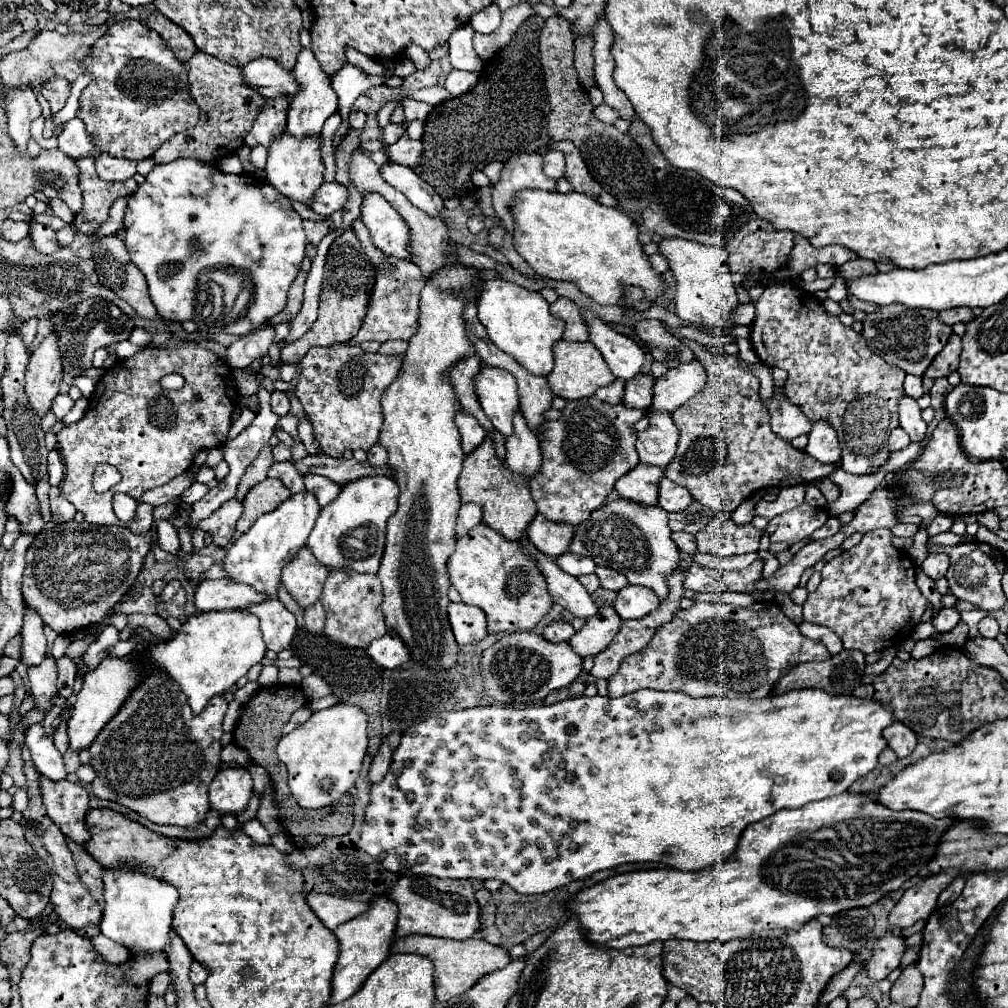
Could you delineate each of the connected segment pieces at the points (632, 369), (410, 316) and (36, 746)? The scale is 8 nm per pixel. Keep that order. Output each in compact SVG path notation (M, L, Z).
M581 311L587 325L589 325L589 341L603 353L609 369L617 379L629 381L635 375L643 371L645 353L643 349L629 337L613 331L607 327L605 321L601 321L597 315L589 311Z
M361 219L355 221L355 233L357 239L361 241L361 247L365 249L367 257L373 261L375 269L375 285L373 285L373 293L371 293L371 301L369 301L369 309L365 315L365 321L359 329L359 333L347 343L347 345L359 345L363 341L395 341L395 339L403 339L407 341L415 331L417 331L417 311L419 311L419 291L425 285L425 277L419 271L419 267L415 263L409 261L399 261L395 257L387 257L383 255L371 241L371 235L367 231L367 227L363 225Z
M57 709L49 713L41 723L35 723L35 727L29 727L25 733L25 745L31 751L31 759L37 771L53 781L59 781L65 779L65 769L63 769L63 755L57 751L53 743L55 717Z

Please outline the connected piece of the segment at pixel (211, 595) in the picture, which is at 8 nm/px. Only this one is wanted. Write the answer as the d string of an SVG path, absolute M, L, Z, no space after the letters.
M231 579L217 581L201 581L195 589L195 607L197 611L227 611L241 609L249 603L259 603L263 595L259 595L253 587L243 583L233 583Z

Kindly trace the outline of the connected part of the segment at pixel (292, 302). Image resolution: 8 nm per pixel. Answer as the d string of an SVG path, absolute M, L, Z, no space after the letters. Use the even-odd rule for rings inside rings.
M299 273L299 277L293 281L291 289L289 289L289 299L287 299L287 307L275 315L271 321L267 321L267 325L277 325L277 323L283 323L283 321L291 321L297 313L299 313L299 307L303 303L303 283L305 283L305 275Z

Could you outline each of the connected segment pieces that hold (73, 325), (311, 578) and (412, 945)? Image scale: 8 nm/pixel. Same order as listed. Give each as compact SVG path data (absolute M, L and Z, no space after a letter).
M85 299L73 307L65 307L51 317L55 335L59 335L59 349L63 355L63 369L71 377L85 375L87 369L93 367L93 353L99 347L117 345L119 341L125 341L129 333L133 331L133 321L127 317L119 307L105 299Z
M305 547L295 555L287 567L283 567L281 581L289 595L297 601L301 609L307 609L317 603L323 583L329 575L329 569L321 565Z
M409 935L403 939L395 939L391 953L415 953L427 955L435 963L435 995L437 1001L449 1001L453 997L463 995L471 985L475 985L483 975L489 975L497 969L507 967L511 963L511 955L501 945L491 945L483 939L467 939L467 941L451 941L439 937L423 937L423 935Z

